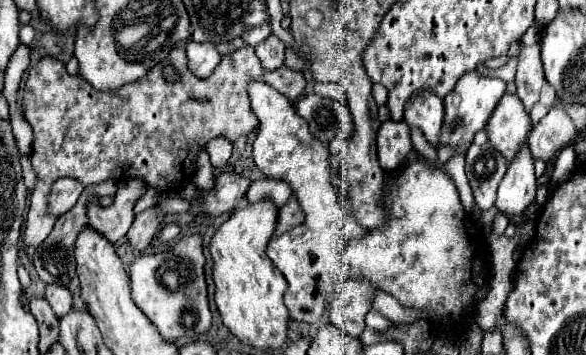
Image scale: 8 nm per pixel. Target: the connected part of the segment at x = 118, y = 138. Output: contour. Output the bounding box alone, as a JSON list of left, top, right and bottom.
[23,45,305,247]

